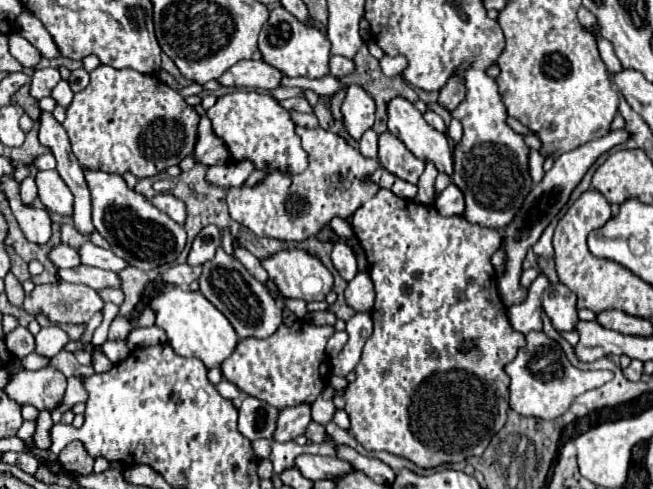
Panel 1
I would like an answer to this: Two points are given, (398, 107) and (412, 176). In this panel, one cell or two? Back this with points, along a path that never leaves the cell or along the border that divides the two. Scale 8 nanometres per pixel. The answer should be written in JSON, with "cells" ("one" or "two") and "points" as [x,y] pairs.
{"cells":"two","points":[[388,131],[399,138],[419,160],[423,160],[426,163]]}

